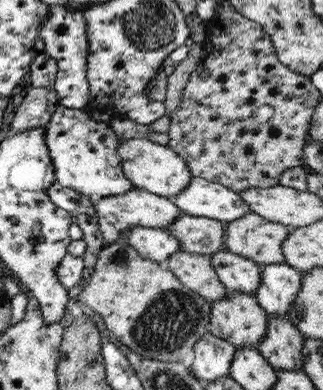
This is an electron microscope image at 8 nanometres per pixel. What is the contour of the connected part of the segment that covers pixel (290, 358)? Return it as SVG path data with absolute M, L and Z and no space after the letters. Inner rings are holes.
M270 316L267 337L256 348L275 371L280 369L303 371L302 349L304 347L302 331L287 318Z

